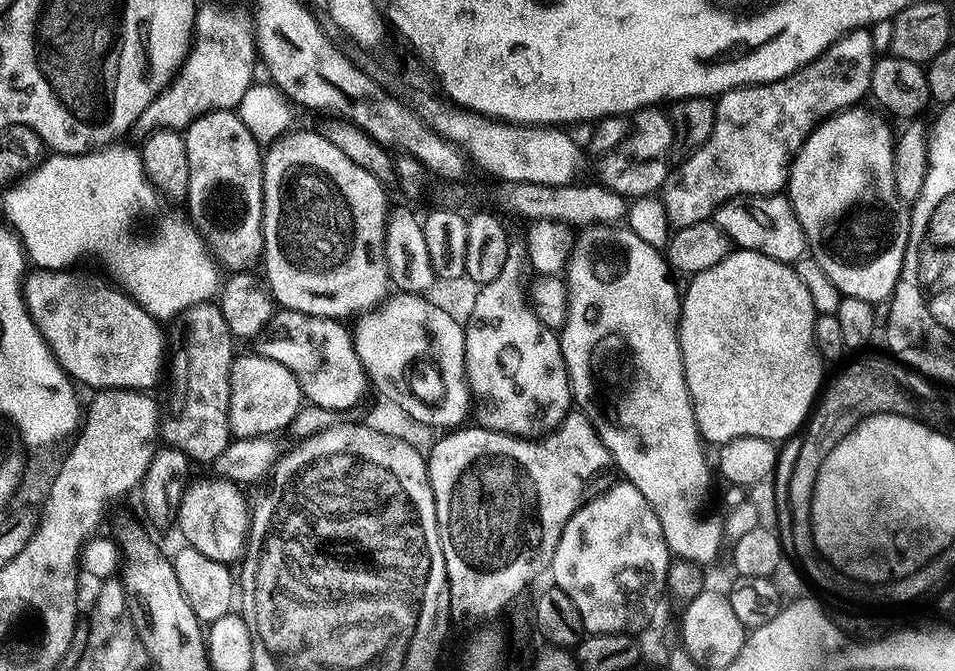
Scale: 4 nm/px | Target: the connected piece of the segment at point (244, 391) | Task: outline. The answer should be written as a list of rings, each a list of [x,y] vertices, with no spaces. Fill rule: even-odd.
[[[237,355],[230,370],[230,410],[228,427],[233,437],[245,440],[251,436],[275,437],[291,425],[302,407],[302,393],[294,374],[265,356]]]

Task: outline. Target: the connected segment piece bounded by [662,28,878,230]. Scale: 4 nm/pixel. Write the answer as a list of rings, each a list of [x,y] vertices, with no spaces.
[[[858,28],[847,36],[840,37],[819,58],[805,64],[784,80],[776,80],[773,84],[746,84],[743,88],[721,92],[716,100],[714,130],[710,138],[683,163],[673,167],[664,182],[662,199],[669,225],[676,230],[694,226],[695,223],[707,221],[720,205],[730,200],[779,193],[787,185],[793,158],[805,141],[815,133],[817,126],[828,119],[830,114],[859,105],[860,96],[869,95],[872,71],[877,59],[871,31],[868,28]]]

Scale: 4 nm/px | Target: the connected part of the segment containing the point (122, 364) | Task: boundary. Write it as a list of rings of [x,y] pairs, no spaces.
[[[41,268],[32,270],[25,275],[23,282],[24,305],[28,307],[28,313],[32,315],[32,320],[36,324],[36,329],[42,334],[42,338],[48,344],[49,350],[54,354],[54,358],[62,366],[62,370],[72,377],[77,385],[99,390],[103,388],[130,388],[139,390],[152,390],[156,382],[161,381],[162,367],[166,362],[166,338],[162,333],[161,325],[155,316],[150,315],[145,308],[140,307],[131,296],[125,294],[119,287],[111,283],[99,284],[96,280],[87,280],[84,276],[75,276],[72,270],[53,270],[51,268]]]

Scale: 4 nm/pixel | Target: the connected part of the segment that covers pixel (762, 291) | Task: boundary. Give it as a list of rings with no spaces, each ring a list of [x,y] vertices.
[[[732,250],[717,265],[697,272],[688,281],[680,305],[680,349],[701,437],[709,445],[719,446],[743,436],[781,442],[799,428],[801,431],[825,383],[826,364],[814,342],[818,313],[795,267],[766,254]]]

